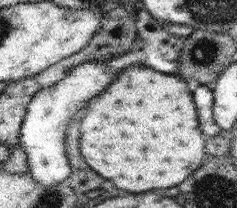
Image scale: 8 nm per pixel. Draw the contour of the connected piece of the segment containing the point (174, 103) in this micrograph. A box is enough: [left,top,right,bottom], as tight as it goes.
[81,66,205,192]

